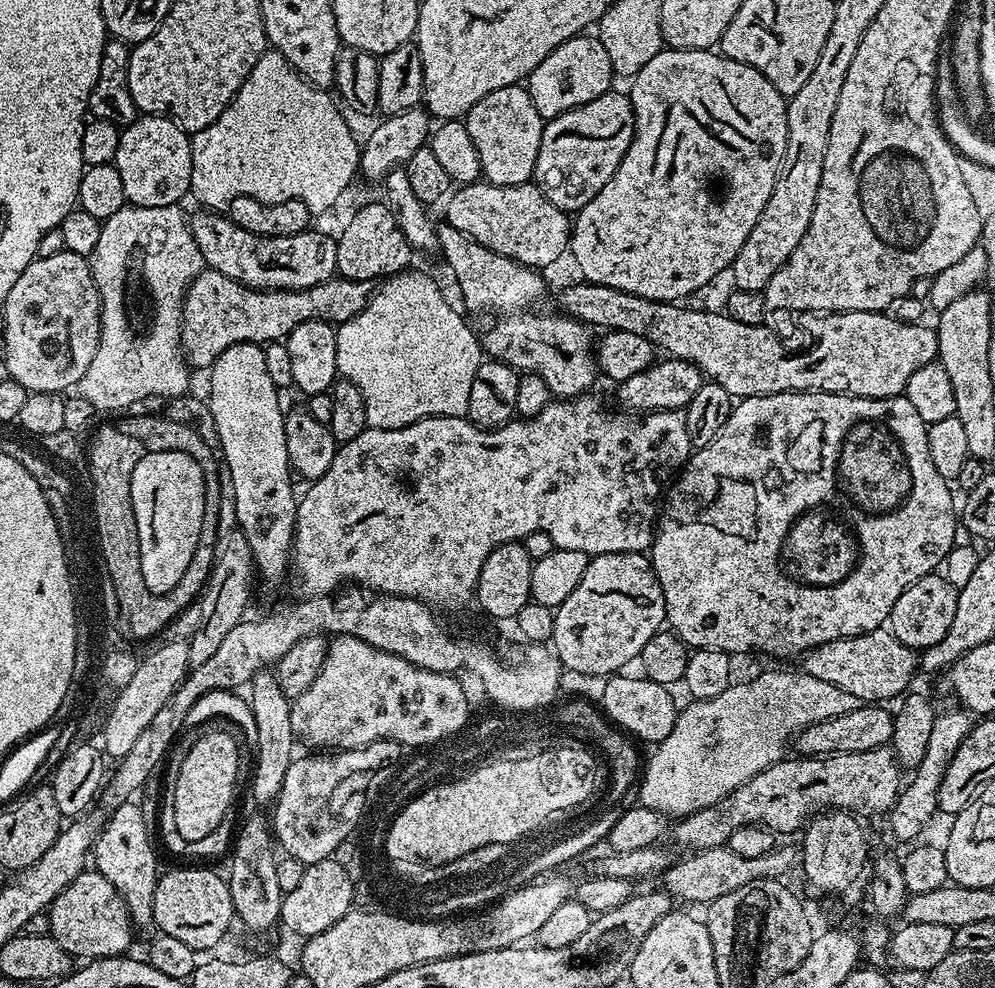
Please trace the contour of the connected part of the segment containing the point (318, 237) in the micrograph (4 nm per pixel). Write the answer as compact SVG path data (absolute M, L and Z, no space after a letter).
M196 210L190 216L190 227L194 234L194 242L198 242L198 250L204 256L205 265L213 272L226 274L226 278L234 278L251 288L262 288L265 292L286 290L306 290L310 286L318 286L322 282L333 279L336 270L336 240L319 230L299 232L293 236L259 236L250 230L242 230L229 220L227 215L216 210Z

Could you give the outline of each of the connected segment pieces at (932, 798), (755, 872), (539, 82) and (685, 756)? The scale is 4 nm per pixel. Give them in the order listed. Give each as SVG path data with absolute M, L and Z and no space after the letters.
M963 706L956 708L941 707L934 718L934 726L930 730L930 742L926 742L926 754L922 754L922 762L914 769L912 781L905 783L900 789L886 819L892 827L892 832L900 840L915 841L920 831L932 820L932 815L938 812L938 790L941 786L942 774L946 774L946 766L950 766L950 758L962 746L962 742L970 734L974 723L973 713Z
M725 846L723 848L711 848L710 850L702 850L685 855L683 858L677 859L662 874L663 891L672 897L673 901L680 902L685 900L688 904L701 904L707 906L713 900L722 898L722 894L730 894L730 890L738 890L738 886L746 886L755 880L780 880L792 868L792 863L797 863L798 856L791 852L788 848L780 848L773 846L766 854L762 854L759 858L742 858L738 854L734 854L731 848Z
M588 35L571 36L562 42L562 46L542 58L542 62L538 62L536 69L526 77L526 87L534 102L534 110L538 110L545 122L598 98L613 87L614 73L610 58L599 38Z
M802 670L797 671L797 676L792 672L764 672L753 680L729 684L726 690L722 690L722 694L718 694L718 698L692 700L685 708L683 705L677 711L670 734L666 734L664 741L651 749L652 757L643 765L642 779L638 784L639 803L669 818L694 814L718 802L754 778L754 774L785 759L784 747L787 744L789 747L790 741L803 728L838 718L838 714L850 714L850 710L856 707L858 701L854 694L846 694L846 690L838 690L838 686L830 686L830 682L821 682Z

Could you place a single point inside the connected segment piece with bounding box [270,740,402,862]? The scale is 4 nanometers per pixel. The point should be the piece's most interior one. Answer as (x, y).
(319, 805)

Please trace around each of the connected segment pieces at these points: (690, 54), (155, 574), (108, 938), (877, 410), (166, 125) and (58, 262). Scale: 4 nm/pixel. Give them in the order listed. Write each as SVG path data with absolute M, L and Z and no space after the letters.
M665 47L658 54L654 54L654 58L650 58L650 62L646 62L646 66L642 66L642 70L638 70L636 76L631 77L630 84L632 84L632 89L630 89L632 109L634 110L634 118L636 119L634 138L626 150L626 154L622 158L618 170L614 170L610 182L606 182L606 186L602 186L602 190L598 194L594 194L594 198L590 198L590 202L586 202L586 206L582 206L580 211L575 213L574 219L571 221L572 239L570 241L570 256L576 259L576 264L580 267L581 274L584 275L581 277L589 284L614 286L614 290L626 290L626 294L638 294L642 298L650 298L651 300L680 302L683 301L683 296L688 296L691 292L696 292L699 288L706 287L723 268L724 271L731 269L732 259L738 254L738 250L742 250L742 242L746 242L746 238L750 238L750 230L754 230L754 222L758 222L758 214L762 214L766 202L770 202L770 190L774 190L776 175L778 174L780 163L784 157L784 151L786 150L786 118L788 117L788 106L785 97L780 95L780 91L775 88L761 72L754 70L750 66L746 66L742 62L734 62L730 58L721 56L719 51L705 50L703 48Z
M173 448L161 452L145 452L138 466L134 466L134 474L130 478L130 498L134 506L136 537L140 543L142 582L146 582L148 589L156 596L161 596L174 590L182 574L186 574L186 566L190 566L190 558L194 558L194 550L198 546L198 534L202 534L204 513L202 466L190 454Z
M98 871L80 872L78 878L74 878L74 882L70 882L70 886L66 886L66 890L62 890L62 894L58 894L58 898L52 900L46 915L49 933L73 958L84 956L83 958L88 960L101 960L104 956L123 956L132 944L134 929L124 900L118 894L118 890L114 890L114 886L110 886L110 882L106 882L106 878L102 878Z
M819 390L815 392L779 392L769 396L743 397L733 407L730 418L726 418L726 426L722 426L722 430L714 438L714 442L710 442L705 448L695 449L689 455L684 467L679 469L675 480L676 485L673 488L671 485L667 489L666 499L663 501L663 504L665 503L664 509L662 504L658 512L658 519L654 525L650 559L654 574L658 578L658 586L662 586L664 591L664 614L667 627L675 632L692 650L709 648L710 650L718 650L729 654L737 654L736 652L769 652L772 656L797 655L796 657L799 657L801 654L809 652L811 648L816 648L819 644L825 644L838 638L846 638L847 636L866 634L876 628L883 628L887 625L888 616L892 613L894 602L898 602L900 595L914 582L918 582L923 576L933 575L939 569L936 567L947 558L948 551L951 550L952 543L956 540L956 528L958 532L958 508L957 505L956 508L952 505L952 492L948 489L951 488L949 481L944 480L942 474L938 474L938 470L934 470L934 462L930 462L928 425L924 423L922 418L918 418L918 410L914 410L914 406L910 406L908 397L904 394L891 396L885 400L871 400L865 396L849 396L839 392L821 392Z
M155 114L137 115L136 121L127 125L120 133L118 154L114 161L118 174L122 174L122 190L126 190L126 201L138 207L170 207L179 205L183 196L189 195L192 183L192 142L185 132L170 116Z
M59 252L49 256L37 256L22 270L18 282L10 290L4 312L4 352L8 375L29 393L58 392L79 385L86 366L94 359L100 341L100 292L92 277L91 263L73 252Z

